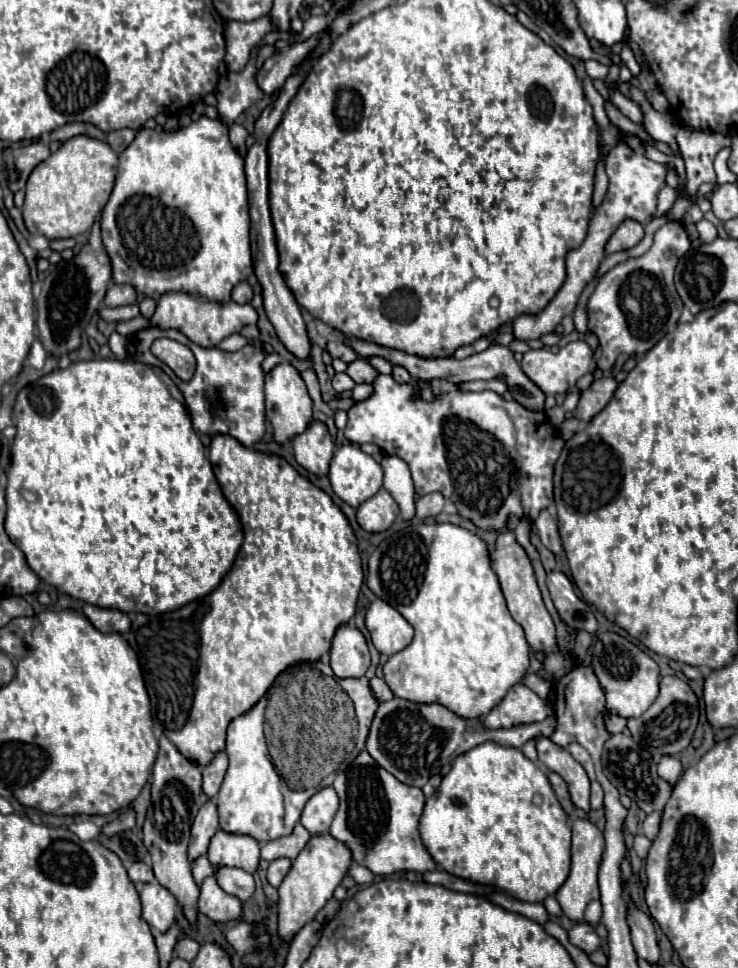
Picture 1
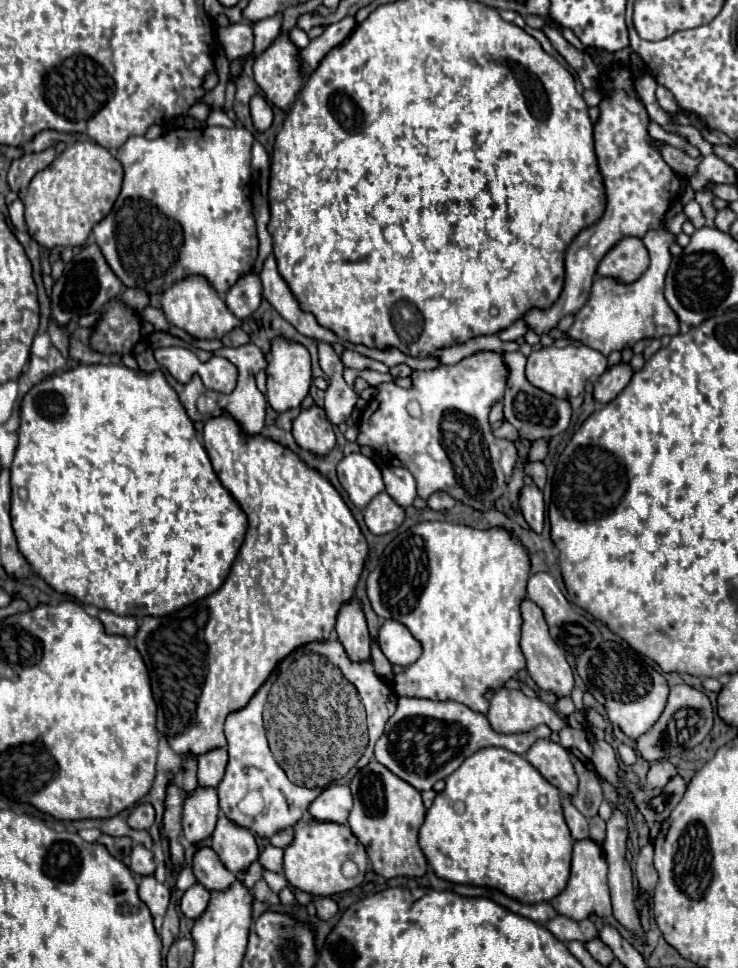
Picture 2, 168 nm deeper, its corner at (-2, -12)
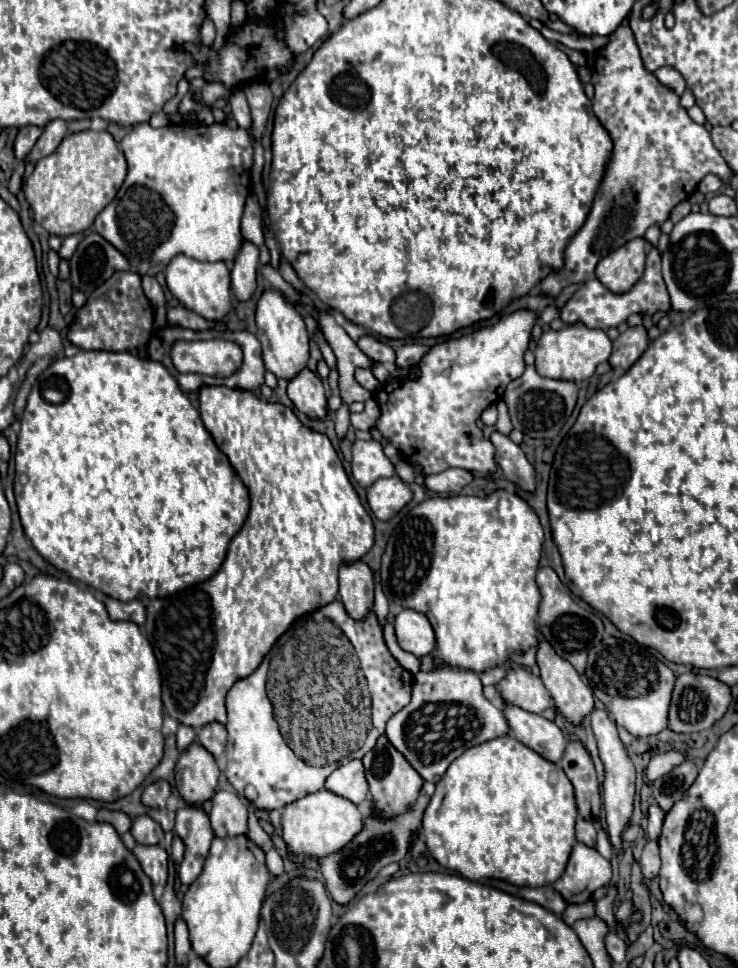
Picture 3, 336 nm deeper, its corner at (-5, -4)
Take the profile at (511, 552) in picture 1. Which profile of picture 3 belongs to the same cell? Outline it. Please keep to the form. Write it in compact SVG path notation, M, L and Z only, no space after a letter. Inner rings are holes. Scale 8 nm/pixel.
M539 636L537 664L541 668L541 680L549 690L557 712L567 722L583 726L583 718L593 710L593 694L589 686L583 684L581 676L569 662L557 656L543 636Z

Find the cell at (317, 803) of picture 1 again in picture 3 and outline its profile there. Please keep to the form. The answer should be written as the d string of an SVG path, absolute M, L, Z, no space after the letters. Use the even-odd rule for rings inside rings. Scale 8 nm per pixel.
M351 760L339 768L327 778L325 788L349 798L353 804L363 804L367 796L367 778L363 772L363 762L361 760Z

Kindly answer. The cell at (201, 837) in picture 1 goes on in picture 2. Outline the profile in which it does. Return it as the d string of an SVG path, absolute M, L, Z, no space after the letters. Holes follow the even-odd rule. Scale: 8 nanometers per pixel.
M198 788L186 798L184 810L182 810L182 826L184 836L190 844L198 846L206 838L210 838L212 828L216 826L220 808L218 808L218 796L214 788Z

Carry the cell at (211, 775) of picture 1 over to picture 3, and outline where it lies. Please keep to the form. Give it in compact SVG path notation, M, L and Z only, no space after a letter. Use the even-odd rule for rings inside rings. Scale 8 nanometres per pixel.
M211 722L205 724L201 730L197 730L197 740L199 744L203 744L215 758L219 758L223 754L225 742L227 742L227 730L223 724L219 722Z

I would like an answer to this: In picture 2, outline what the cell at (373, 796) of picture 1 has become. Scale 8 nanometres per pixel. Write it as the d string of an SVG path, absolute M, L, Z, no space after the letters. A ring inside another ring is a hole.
M374 758L350 780L348 786L354 796L354 808L346 824L352 828L352 834L360 840L360 844L364 844L372 870L386 880L396 876L424 876L428 862L418 846L418 830L424 822L426 808L422 804L420 792L394 776Z

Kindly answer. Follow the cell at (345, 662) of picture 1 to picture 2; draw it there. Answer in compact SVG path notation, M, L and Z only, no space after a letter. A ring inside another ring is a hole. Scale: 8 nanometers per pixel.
M356 600L344 604L338 612L336 638L348 652L350 660L370 660L370 634L366 628L366 618Z

